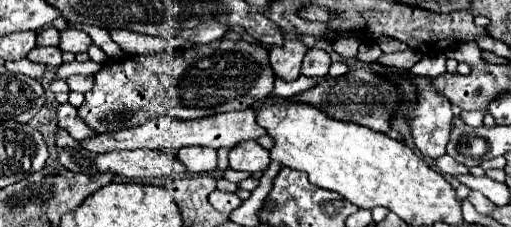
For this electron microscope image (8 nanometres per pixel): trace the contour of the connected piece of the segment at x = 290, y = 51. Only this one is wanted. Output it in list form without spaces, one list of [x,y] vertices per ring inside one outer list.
[[[286,39],[282,47],[270,47],[270,65],[274,75],[284,81],[294,81],[300,75],[300,63],[306,53],[306,45],[300,39]]]

